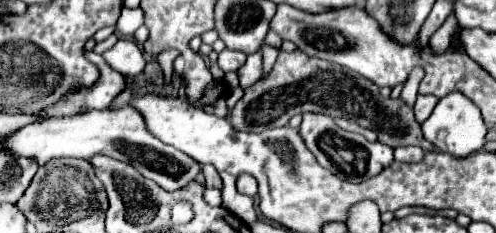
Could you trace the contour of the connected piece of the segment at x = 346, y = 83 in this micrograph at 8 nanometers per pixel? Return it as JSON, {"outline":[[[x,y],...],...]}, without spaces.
{"outline":[[[280,49],[278,61],[268,77],[248,87],[242,99],[230,113],[232,127],[238,131],[262,133],[266,129],[284,127],[298,113],[324,113],[330,117],[346,117],[366,129],[376,131],[380,143],[396,149],[406,145],[422,147],[424,151],[438,151],[422,137],[420,123],[414,117],[414,109],[402,99],[384,99],[380,87],[370,79],[318,57],[308,57],[302,51],[286,53]]]}

